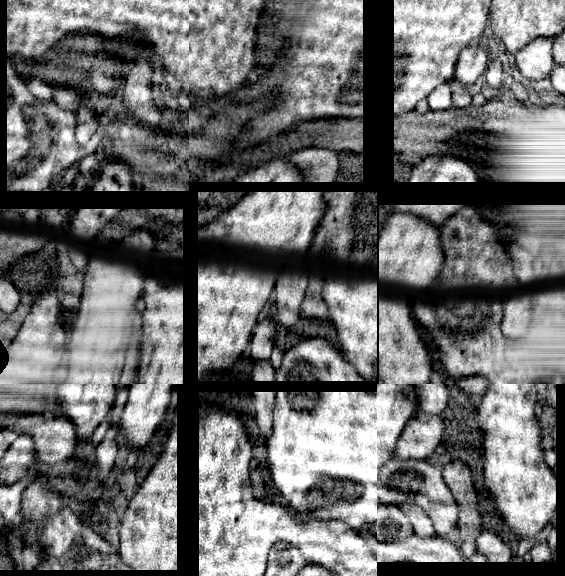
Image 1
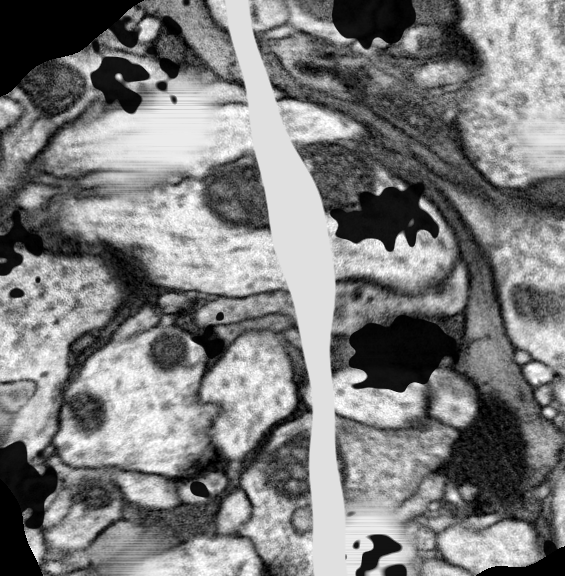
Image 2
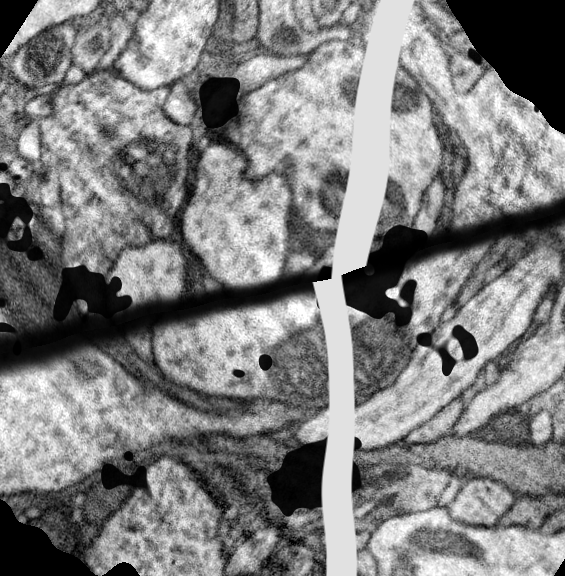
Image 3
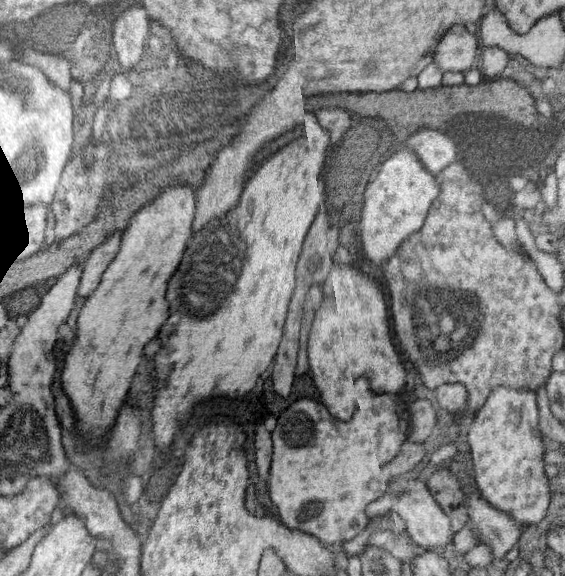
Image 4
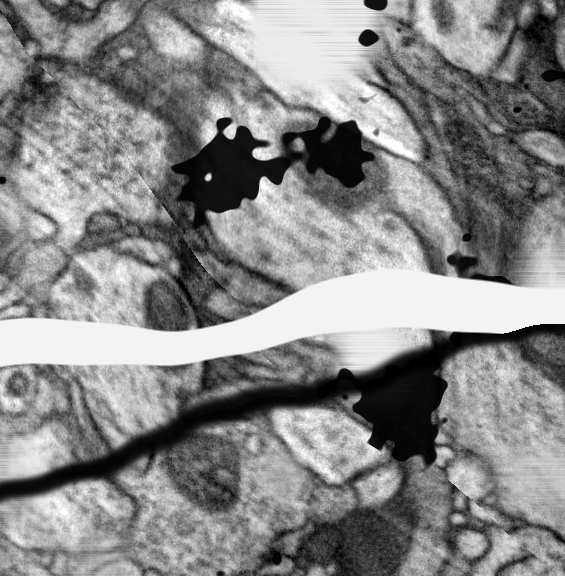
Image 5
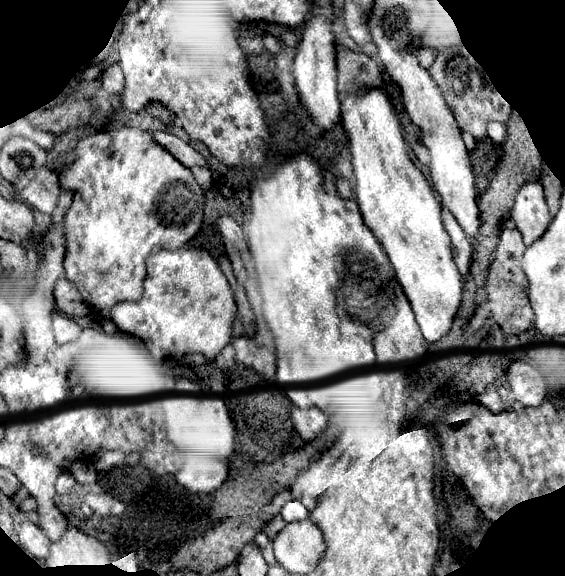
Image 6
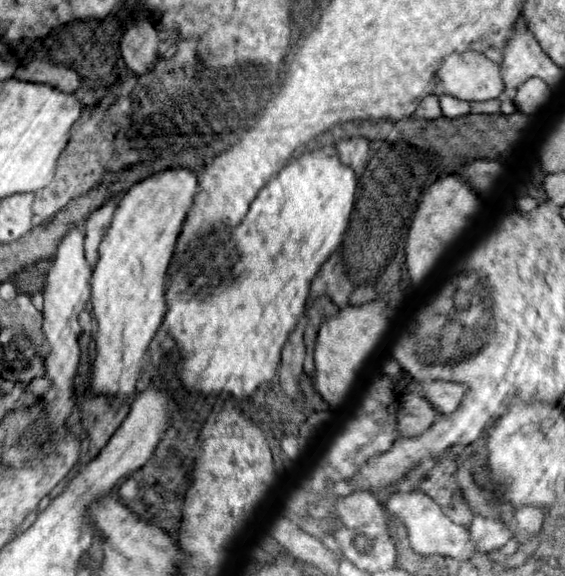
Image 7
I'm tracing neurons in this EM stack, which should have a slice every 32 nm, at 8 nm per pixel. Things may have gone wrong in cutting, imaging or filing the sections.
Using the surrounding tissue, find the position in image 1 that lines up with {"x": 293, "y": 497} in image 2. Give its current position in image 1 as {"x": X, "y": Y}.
{"x": 489, "y": 325}

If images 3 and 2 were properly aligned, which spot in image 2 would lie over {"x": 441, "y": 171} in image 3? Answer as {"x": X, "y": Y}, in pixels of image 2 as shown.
{"x": 105, "y": 346}

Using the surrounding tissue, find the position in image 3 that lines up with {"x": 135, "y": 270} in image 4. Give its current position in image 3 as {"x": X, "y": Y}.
{"x": 409, "y": 406}

